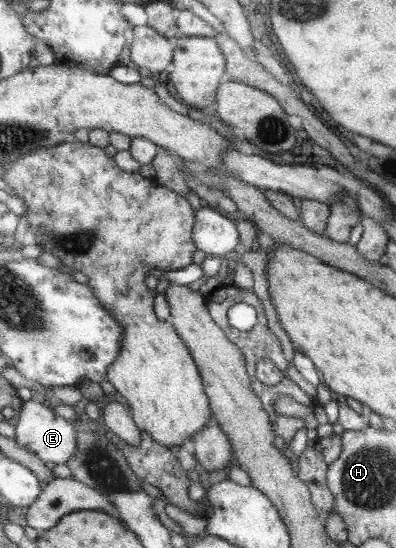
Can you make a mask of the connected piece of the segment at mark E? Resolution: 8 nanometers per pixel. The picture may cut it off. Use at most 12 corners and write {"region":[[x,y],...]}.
{"region":[[35,397],[25,403],[17,439],[49,465],[78,453],[74,422]]}

